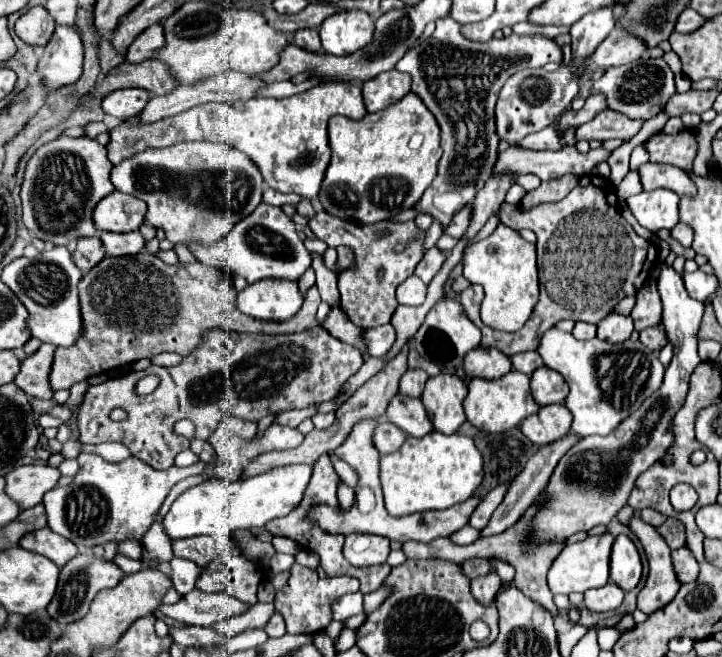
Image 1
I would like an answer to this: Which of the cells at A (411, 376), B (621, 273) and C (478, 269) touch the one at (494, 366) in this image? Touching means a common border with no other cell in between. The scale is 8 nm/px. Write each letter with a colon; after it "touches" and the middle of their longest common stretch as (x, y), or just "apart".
A: apart
B: touches (497, 349)
C: apart

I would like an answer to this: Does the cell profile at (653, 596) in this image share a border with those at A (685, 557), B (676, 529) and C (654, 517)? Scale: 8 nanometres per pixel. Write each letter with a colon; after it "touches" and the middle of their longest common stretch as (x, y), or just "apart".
A: touches (673, 568)
B: touches (664, 539)
C: touches (645, 520)

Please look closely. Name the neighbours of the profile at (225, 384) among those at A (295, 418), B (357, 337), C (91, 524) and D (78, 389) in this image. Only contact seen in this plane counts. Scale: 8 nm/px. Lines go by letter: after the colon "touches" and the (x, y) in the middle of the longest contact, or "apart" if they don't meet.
A: touches (297, 408)
B: touches (344, 341)
C: touches (151, 465)
D: touches (82, 397)

